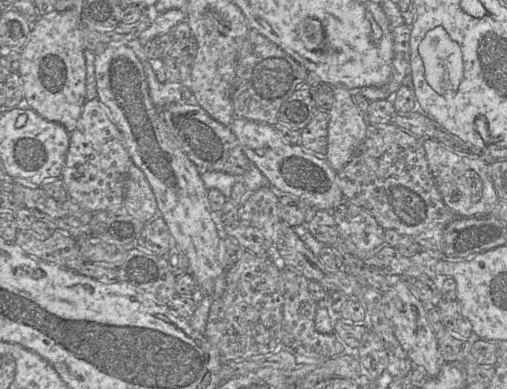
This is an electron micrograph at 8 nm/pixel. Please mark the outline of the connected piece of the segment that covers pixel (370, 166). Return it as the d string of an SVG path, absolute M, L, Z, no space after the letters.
M392 123L369 125L351 160L337 172L337 181L344 198L366 209L383 229L408 235L422 249L443 255L444 230L458 215L442 199L428 166L423 140Z

